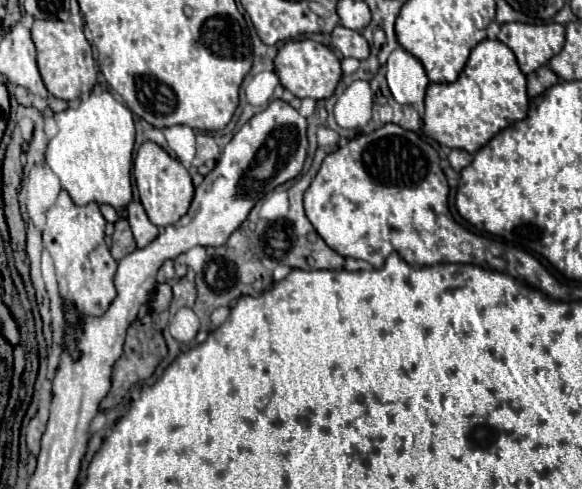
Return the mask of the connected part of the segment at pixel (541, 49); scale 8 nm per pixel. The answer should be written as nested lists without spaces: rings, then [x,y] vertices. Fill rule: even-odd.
[[[510,22],[500,26],[498,40],[504,42],[516,56],[522,74],[530,74],[544,66],[564,46],[564,26]]]

